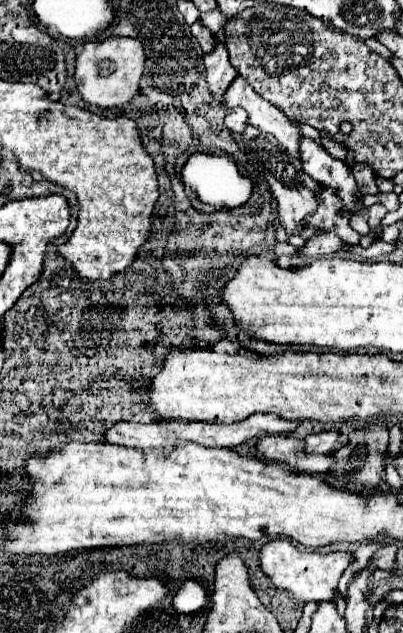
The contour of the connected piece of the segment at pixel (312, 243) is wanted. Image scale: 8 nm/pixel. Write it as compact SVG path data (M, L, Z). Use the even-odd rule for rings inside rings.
M326 232L320 236L312 236L308 240L308 244L304 248L300 248L300 256L302 258L322 258L322 256L330 256L346 246L350 246L350 244L342 242L342 238L338 238L334 232Z

